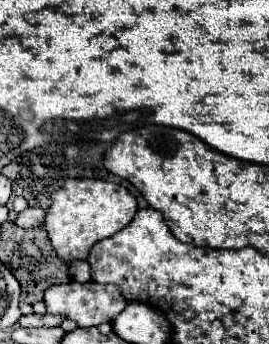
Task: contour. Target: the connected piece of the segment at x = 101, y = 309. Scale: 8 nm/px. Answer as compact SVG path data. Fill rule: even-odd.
M71 281L71 283L65 283L65 285L53 285L53 287L47 289L43 301L47 305L47 313L73 319L79 327L97 327L101 323L109 323L127 305L127 301L123 299L123 295L119 293L119 289L115 285L107 287L107 285L99 285L95 281L89 281L89 283ZM89 287L93 287L93 289L89 289Z

